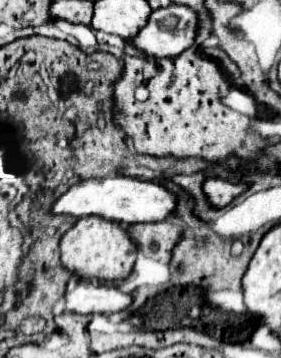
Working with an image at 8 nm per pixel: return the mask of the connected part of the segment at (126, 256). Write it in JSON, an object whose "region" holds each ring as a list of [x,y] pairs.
{"region":[[[97,215],[81,217],[75,227],[71,227],[61,239],[61,261],[63,265],[83,277],[83,279],[99,279],[99,281],[123,281],[137,259],[137,245],[129,239],[127,229],[119,223],[101,219]]]}

